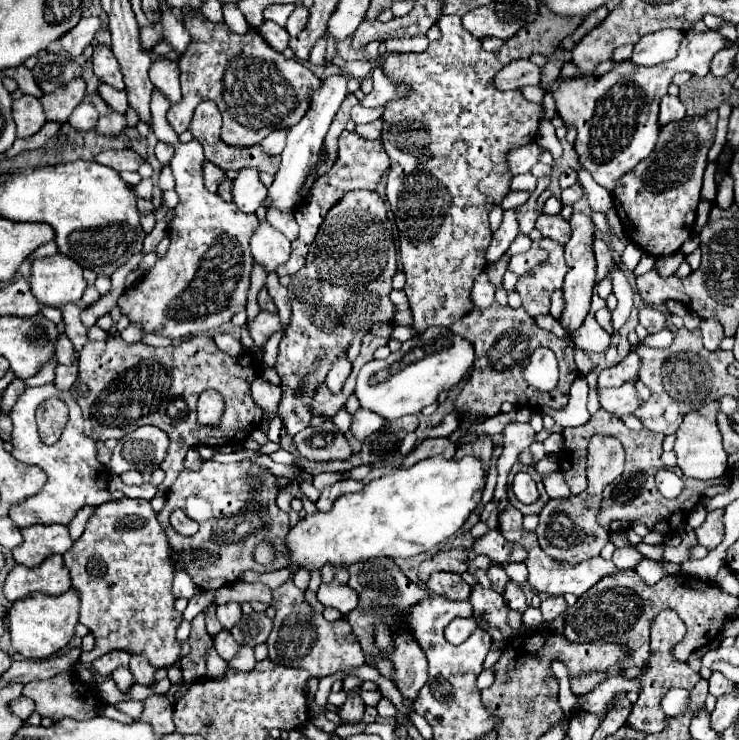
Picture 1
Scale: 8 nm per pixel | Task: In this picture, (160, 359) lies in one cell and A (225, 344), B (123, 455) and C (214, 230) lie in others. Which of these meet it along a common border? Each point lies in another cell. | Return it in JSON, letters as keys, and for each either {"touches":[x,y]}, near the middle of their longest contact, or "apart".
{"A":{"touches":[223,351]},"B":{"touches":[160,429]},"C":{"touches":[189,337]}}

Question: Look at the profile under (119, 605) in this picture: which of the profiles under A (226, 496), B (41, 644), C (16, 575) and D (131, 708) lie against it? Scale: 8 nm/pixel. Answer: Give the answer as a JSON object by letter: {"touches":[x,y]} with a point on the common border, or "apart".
{"A":{"touches":[164,531]},"B":{"touches":[80,601]},"C":{"touches":[67,569]},"D":"apart"}

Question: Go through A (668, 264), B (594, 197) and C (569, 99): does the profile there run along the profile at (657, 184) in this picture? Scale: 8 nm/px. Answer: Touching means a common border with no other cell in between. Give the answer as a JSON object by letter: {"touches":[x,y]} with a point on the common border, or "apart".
{"A":{"touches":[668,255]},"B":{"touches":[614,200]},"C":{"touches":[641,161]}}

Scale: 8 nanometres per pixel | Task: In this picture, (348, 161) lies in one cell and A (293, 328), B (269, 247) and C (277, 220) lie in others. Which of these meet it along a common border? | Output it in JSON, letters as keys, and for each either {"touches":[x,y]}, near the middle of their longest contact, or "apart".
{"A":{"touches":[323,221]},"B":{"touches":[287,259]},"C":{"touches":[297,224]}}

